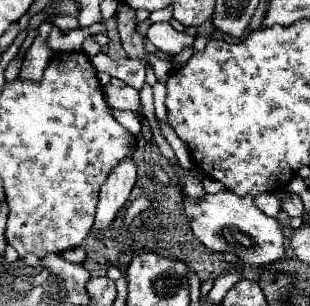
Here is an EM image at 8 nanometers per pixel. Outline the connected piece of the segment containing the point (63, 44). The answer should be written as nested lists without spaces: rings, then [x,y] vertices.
[[[95,23],[91,27],[77,27],[71,31],[61,31],[57,25],[53,25],[53,29],[47,37],[47,45],[57,53],[59,51],[81,51],[83,41],[95,33],[105,33],[105,25]]]

